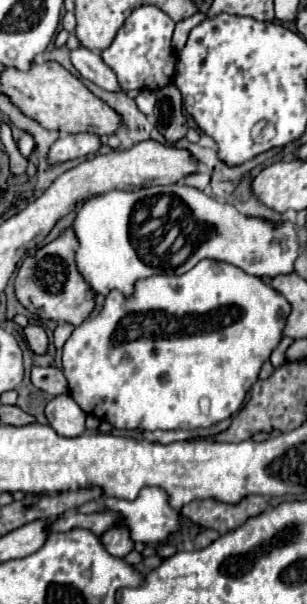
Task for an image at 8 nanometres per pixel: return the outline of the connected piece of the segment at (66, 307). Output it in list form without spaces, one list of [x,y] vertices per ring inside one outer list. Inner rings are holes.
[[[66,229],[56,241],[38,249],[36,257],[26,257],[16,275],[16,297],[18,301],[40,319],[66,321],[72,325],[80,325],[94,309],[96,293],[88,289],[86,281],[80,277],[76,263],[72,261],[72,253],[76,251],[76,239],[72,229]]]

